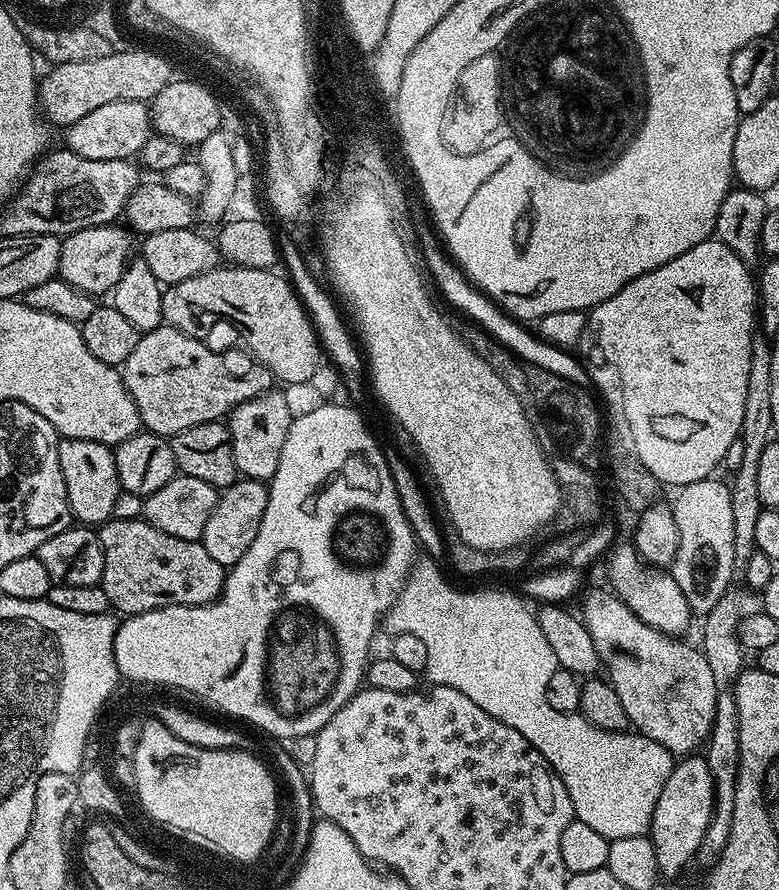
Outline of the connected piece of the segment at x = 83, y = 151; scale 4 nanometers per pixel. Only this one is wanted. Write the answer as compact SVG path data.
M119 100L106 102L98 110L90 110L86 118L67 125L68 140L66 147L82 158L95 160L132 160L139 157L146 138L153 135L152 113L143 100Z

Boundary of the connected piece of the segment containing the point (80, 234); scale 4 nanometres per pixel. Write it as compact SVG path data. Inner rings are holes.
M119 223L99 224L86 230L78 230L74 234L63 237L60 241L59 279L70 282L78 290L88 292L100 298L102 294L111 293L112 288L128 269L128 261L133 255L133 233ZM132 252L132 253L131 253Z

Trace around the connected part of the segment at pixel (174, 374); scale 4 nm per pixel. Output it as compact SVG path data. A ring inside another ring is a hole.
M161 326L143 333L134 350L130 350L130 358L124 360L122 375L126 390L130 398L134 398L134 406L138 406L141 425L155 436L171 438L190 426L223 421L242 402L261 396L273 387L274 377L268 368L253 363L249 372L235 376L228 369L227 362L214 349L207 348L204 342L195 336L187 336L177 328Z

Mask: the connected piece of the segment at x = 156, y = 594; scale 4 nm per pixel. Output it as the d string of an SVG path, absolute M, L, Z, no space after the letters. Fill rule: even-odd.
M143 518L139 520L110 519L99 525L98 535L104 551L99 587L104 589L109 605L113 609L117 608L115 609L117 613L124 612L125 617L140 616L143 612L170 606L211 604L224 590L226 569L218 562L214 562L210 554L206 554L200 540L183 540L174 538L174 534L162 534L162 530L150 526Z

